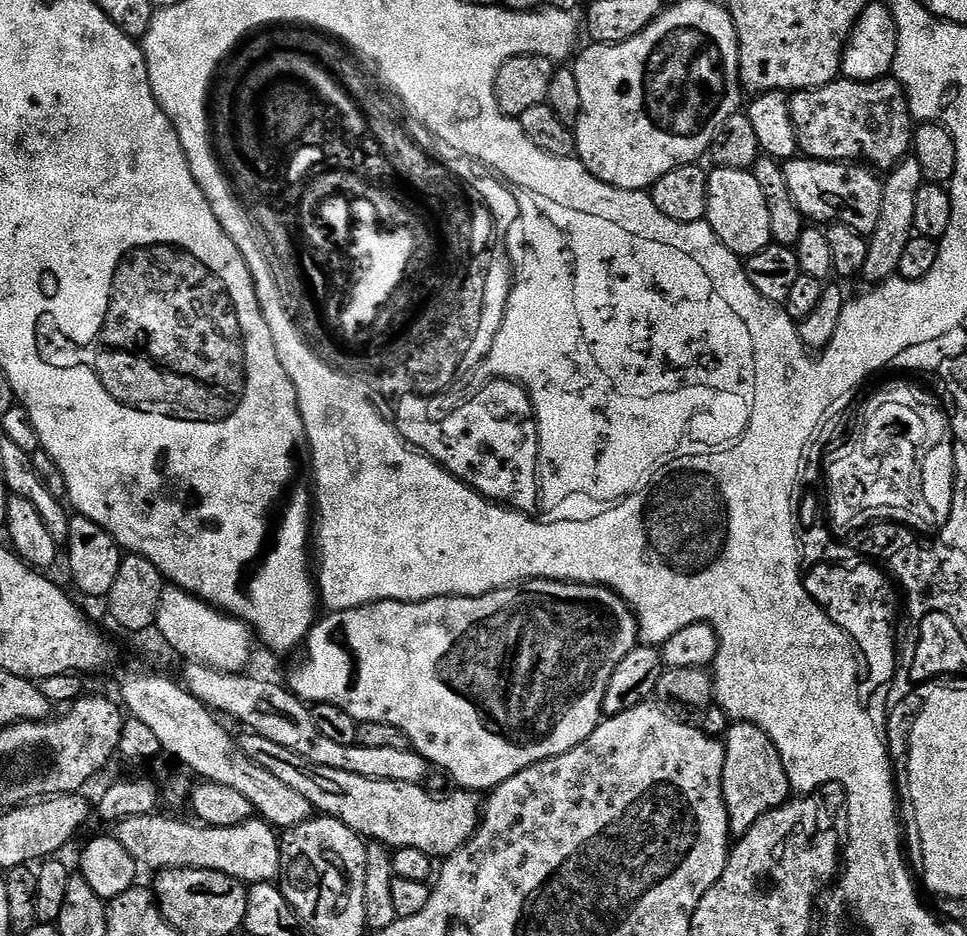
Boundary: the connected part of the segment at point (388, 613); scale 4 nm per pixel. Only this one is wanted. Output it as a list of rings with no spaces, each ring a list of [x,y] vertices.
[[[525,580],[523,584],[511,584],[509,588],[496,588],[493,592],[487,592],[481,596],[439,596],[438,598],[430,598],[429,600],[420,600],[418,603],[402,602],[401,600],[383,600],[382,602],[374,602],[373,604],[363,604],[357,608],[350,610],[342,610],[341,612],[328,612],[321,615],[308,631],[306,647],[303,649],[304,661],[297,666],[292,672],[292,677],[286,680],[287,687],[300,700],[313,704],[329,704],[330,706],[338,706],[342,710],[346,710],[346,714],[350,714],[350,718],[354,718],[357,722],[365,724],[366,722],[386,722],[390,726],[398,726],[398,730],[402,730],[402,734],[406,734],[409,745],[422,758],[428,760],[429,765],[445,768],[452,775],[453,785],[459,786],[461,789],[474,792],[477,794],[487,793],[489,790],[498,787],[502,782],[506,782],[506,778],[514,778],[514,774],[518,774],[522,770],[526,770],[531,764],[537,764],[543,760],[549,760],[555,756],[561,756],[570,751],[574,746],[578,746],[582,742],[586,742],[586,738],[590,738],[590,734],[594,734],[594,730],[600,725],[602,713],[604,711],[604,698],[606,696],[606,686],[610,686],[610,678],[614,674],[614,670],[618,670],[618,662],[622,662],[622,658],[626,658],[626,654],[630,654],[630,650],[634,650],[638,646],[638,625],[636,623],[636,613],[625,602],[623,598],[610,588],[605,588],[602,584],[571,584],[569,580]]]

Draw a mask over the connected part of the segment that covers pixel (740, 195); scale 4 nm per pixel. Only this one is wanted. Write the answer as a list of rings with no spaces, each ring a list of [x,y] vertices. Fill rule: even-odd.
[[[713,167],[708,172],[706,210],[708,225],[736,256],[741,258],[753,256],[758,254],[758,250],[772,243],[766,197],[762,194],[762,186],[758,186],[758,178],[754,178],[751,171]]]

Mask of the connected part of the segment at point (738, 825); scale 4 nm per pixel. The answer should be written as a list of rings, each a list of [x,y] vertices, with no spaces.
[[[748,720],[729,723],[722,743],[726,754],[726,762],[722,766],[722,794],[726,802],[728,831],[739,838],[746,835],[758,818],[789,803],[788,796],[793,795],[792,783],[772,739]]]

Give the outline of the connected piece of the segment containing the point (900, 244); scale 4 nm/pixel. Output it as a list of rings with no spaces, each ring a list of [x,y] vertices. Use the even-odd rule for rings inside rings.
[[[909,154],[898,161],[883,177],[882,211],[878,214],[878,226],[868,236],[868,253],[866,266],[862,273],[869,285],[881,284],[884,280],[898,273],[898,261],[906,251],[906,242],[914,235],[914,201],[918,198],[918,190],[925,183],[922,166],[918,166],[916,157]]]

